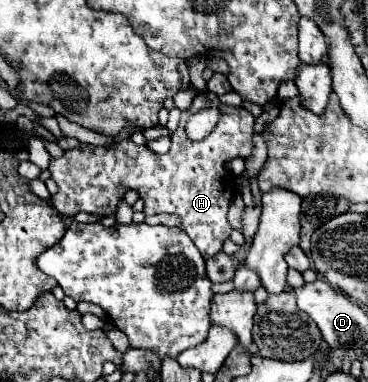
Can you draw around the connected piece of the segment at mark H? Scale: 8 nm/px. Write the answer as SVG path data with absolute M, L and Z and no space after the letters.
M219 103L219 111L221 119L217 127L203 141L191 141L185 135L181 117L177 131L171 135L171 149L165 155L157 155L145 145L135 145L131 139L105 147L79 145L67 149L49 163L51 179L59 187L51 197L51 205L65 217L75 217L79 211L107 217L117 213L123 195L133 189L145 203L145 215L179 215L183 219L183 231L189 233L201 255L205 259L217 255L233 231L227 221L227 209L235 195L235 179L225 165L235 157L249 157L253 153L255 125L255 117L245 107Z

